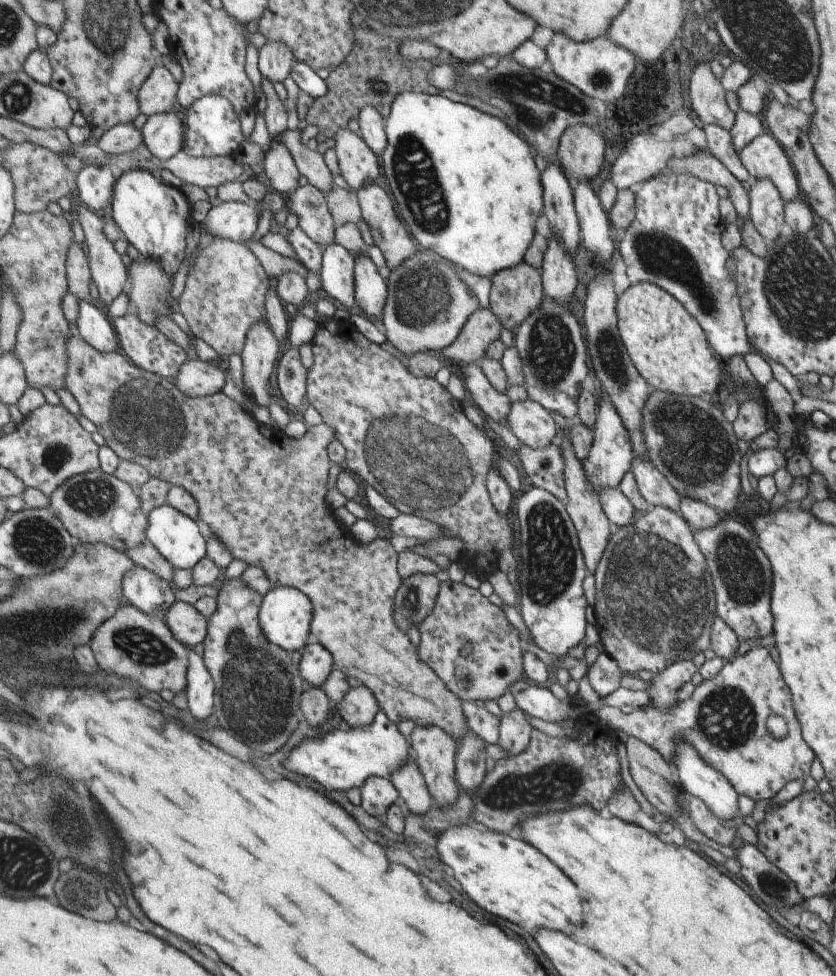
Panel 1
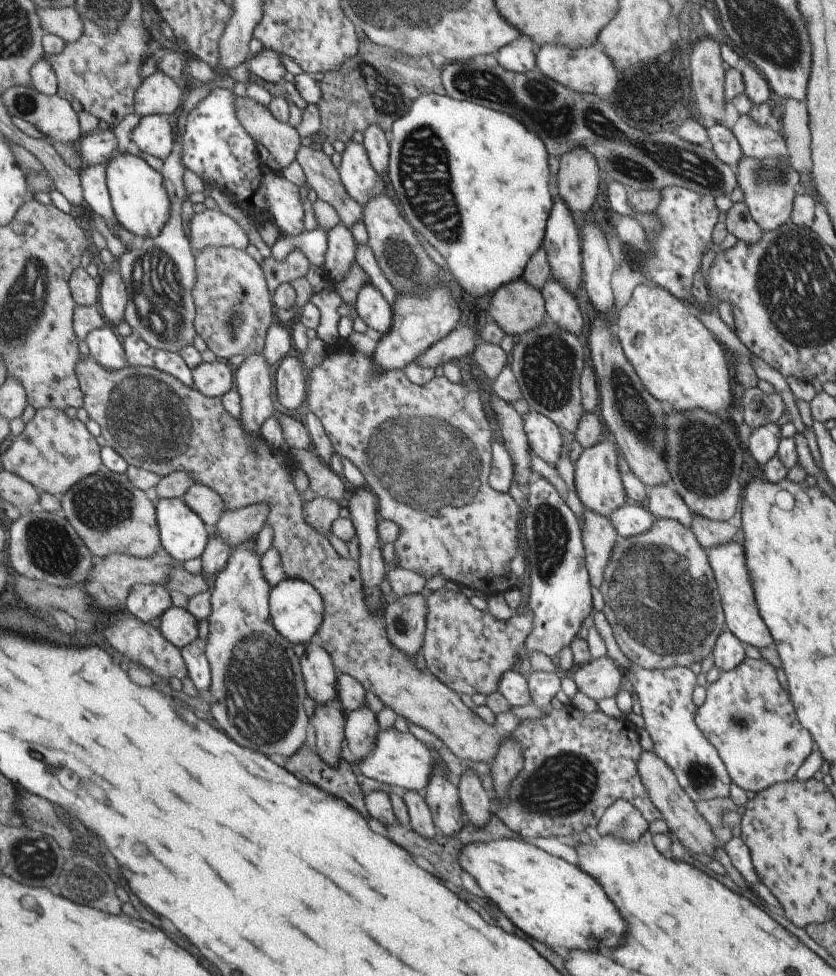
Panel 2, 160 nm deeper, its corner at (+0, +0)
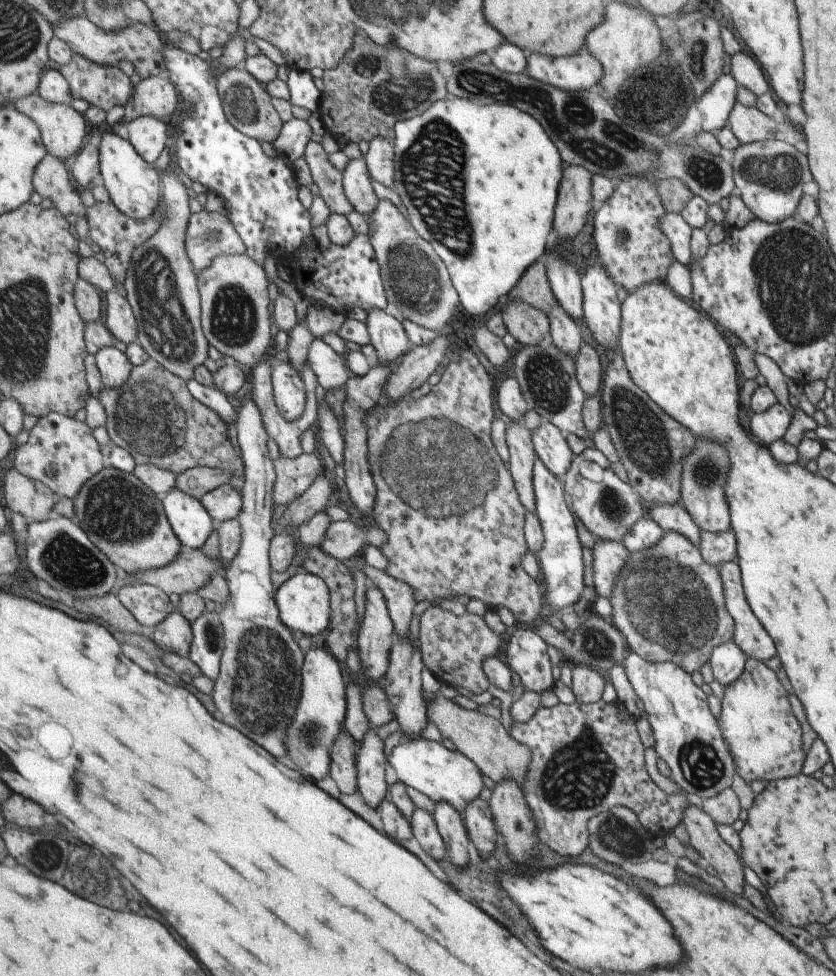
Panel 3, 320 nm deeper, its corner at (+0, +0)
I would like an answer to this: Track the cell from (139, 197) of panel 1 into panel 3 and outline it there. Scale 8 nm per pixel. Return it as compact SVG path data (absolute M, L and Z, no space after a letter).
M105 131L101 134L99 148L102 172L100 182L110 192L112 203L137 221L151 217L159 204L163 204L163 178L155 169L155 164L147 162L129 139L121 138L113 132Z

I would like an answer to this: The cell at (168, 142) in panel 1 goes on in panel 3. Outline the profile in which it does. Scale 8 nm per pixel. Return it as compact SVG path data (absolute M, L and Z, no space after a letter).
M137 117L127 124L129 140L147 162L157 162L161 152L167 148L169 132L167 124L157 117Z

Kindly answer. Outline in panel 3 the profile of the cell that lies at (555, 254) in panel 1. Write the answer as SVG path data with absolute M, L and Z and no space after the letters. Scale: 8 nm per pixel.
M557 304L552 305L546 313L546 317L548 318L549 334L553 344L563 354L573 358L582 343L577 322L565 314L565 311Z

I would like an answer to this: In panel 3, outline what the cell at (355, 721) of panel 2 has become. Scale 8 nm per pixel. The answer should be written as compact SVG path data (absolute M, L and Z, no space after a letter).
M369 729L357 747L355 764L357 769L356 790L369 806L377 809L382 803L388 784L383 779L383 741Z

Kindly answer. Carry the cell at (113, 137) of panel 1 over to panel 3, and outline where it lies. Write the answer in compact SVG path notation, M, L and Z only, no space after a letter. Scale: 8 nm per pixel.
M87 145L75 156L70 164L74 182L81 189L91 182L98 184L102 176L99 146Z

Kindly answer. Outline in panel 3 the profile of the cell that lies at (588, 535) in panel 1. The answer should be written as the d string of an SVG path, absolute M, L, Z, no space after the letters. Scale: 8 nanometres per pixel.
M595 538L592 549L593 596L608 598L629 551L619 542Z

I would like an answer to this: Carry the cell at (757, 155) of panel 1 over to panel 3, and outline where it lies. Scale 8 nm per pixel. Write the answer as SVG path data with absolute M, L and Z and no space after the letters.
M737 101L731 107L725 126L730 127L740 144L768 140L780 140L793 145L797 142L797 128L789 120L778 123L757 107L743 106Z

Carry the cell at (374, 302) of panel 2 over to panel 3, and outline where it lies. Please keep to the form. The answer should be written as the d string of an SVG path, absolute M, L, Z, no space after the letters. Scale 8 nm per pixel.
M371 309L365 324L375 350L372 360L389 368L396 365L411 346L398 319L384 310Z

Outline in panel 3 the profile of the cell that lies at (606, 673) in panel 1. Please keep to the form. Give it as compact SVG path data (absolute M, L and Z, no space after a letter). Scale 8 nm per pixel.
M571 664L571 685L574 700L578 703L594 703L601 698L603 682L607 677L587 665Z

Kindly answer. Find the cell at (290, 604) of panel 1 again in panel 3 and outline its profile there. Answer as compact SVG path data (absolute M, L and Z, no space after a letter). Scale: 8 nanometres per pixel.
M297 570L291 574L276 590L275 601L282 624L289 630L301 632L303 636L320 634L330 620L330 594L321 578L310 572Z

